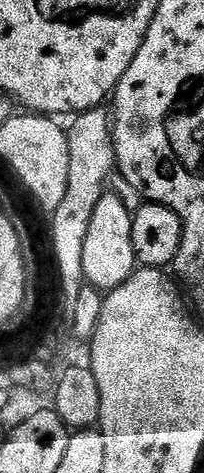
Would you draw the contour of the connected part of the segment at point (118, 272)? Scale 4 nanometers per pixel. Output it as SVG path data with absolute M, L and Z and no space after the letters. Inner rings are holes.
M104 192L98 204L94 204L94 214L90 216L90 232L82 244L82 272L87 285L95 286L101 292L118 288L136 273L138 263L132 243L133 211L116 194Z

